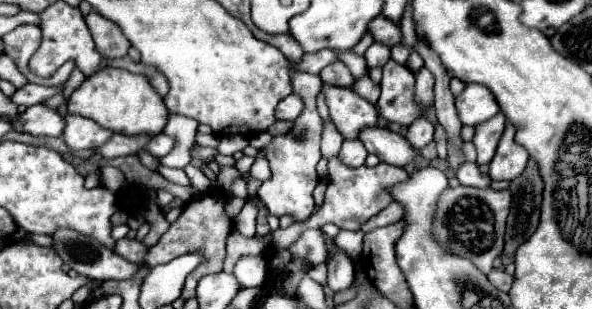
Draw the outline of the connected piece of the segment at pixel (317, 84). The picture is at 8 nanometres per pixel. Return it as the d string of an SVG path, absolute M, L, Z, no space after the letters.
M291 72L291 86L293 92L303 100L305 108L299 114L299 118L293 122L293 128L287 134L275 136L271 140L271 144L267 144L261 152L263 156L269 160L271 164L271 180L263 182L261 188L257 190L257 198L261 202L265 202L267 210L273 216L283 216L283 214L291 214L295 216L297 222L307 220L313 210L315 210L315 202L313 202L313 188L319 182L319 176L315 172L317 162L321 160L321 152L319 152L319 144L321 144L321 134L323 134L323 120L317 112L317 104L315 98L323 86L319 76L311 76L307 72Z

